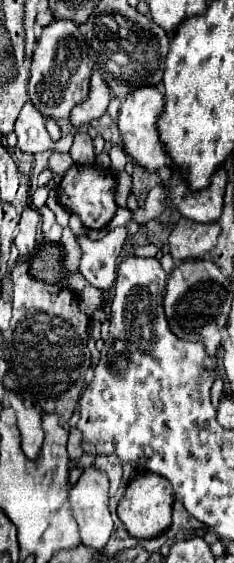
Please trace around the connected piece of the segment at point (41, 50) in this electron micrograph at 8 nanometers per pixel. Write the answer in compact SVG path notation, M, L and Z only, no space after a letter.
M52 21L42 37L38 39L30 81L28 81L28 95L32 105L44 115L52 119L68 119L74 105L82 103L88 97L92 69L88 67L88 49L80 27L72 25L72 21Z

